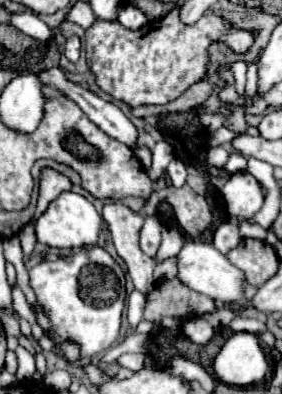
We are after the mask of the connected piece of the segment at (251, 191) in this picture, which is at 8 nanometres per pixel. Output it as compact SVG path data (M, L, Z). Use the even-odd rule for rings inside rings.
M243 170L227 180L221 188L221 198L229 214L245 220L263 206L263 188L247 170Z

